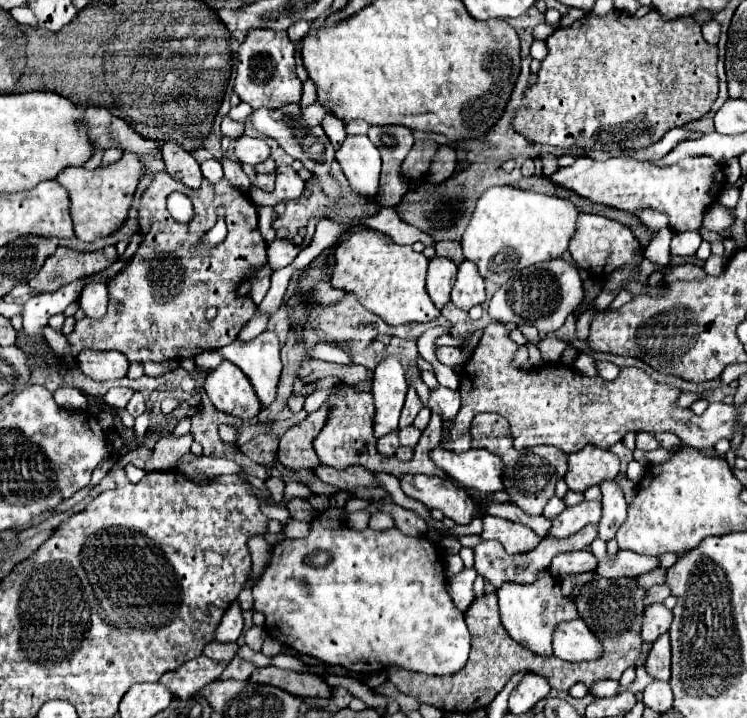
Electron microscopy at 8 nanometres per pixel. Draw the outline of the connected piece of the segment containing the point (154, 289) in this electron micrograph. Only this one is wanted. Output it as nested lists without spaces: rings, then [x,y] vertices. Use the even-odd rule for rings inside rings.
[[[155,172],[141,196],[139,228],[143,238],[141,254],[135,252],[125,268],[109,280],[107,314],[99,320],[77,320],[73,334],[67,336],[73,356],[83,348],[93,348],[119,350],[129,362],[163,362],[195,358],[203,350],[231,344],[255,312],[251,296],[241,296],[237,290],[267,264],[267,242],[257,228],[257,206],[249,194],[231,186],[225,176],[215,184],[203,178],[201,188],[193,190],[167,172]],[[171,192],[183,192],[193,200],[195,214],[189,224],[175,222],[167,212],[165,200]],[[219,208],[225,208],[227,238],[213,250],[199,250],[199,238],[213,228]],[[117,302],[123,302],[123,312],[117,312]],[[209,306],[219,310],[211,322],[205,320]]]

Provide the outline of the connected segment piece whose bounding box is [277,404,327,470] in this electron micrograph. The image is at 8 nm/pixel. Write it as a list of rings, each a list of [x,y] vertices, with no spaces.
[[[323,404],[317,412],[309,414],[303,422],[289,428],[281,436],[277,458],[283,466],[293,470],[299,470],[299,468],[311,470],[315,468],[315,464],[319,464],[319,458],[313,450],[313,440],[319,428],[323,428],[325,416],[327,416],[327,404]]]

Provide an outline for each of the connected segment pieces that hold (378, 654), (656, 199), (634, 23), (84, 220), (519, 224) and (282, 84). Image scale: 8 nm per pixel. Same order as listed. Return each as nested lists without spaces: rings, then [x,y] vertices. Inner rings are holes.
[[[315,518],[309,524],[309,534],[305,538],[295,538],[289,540],[285,538],[281,544],[277,544],[273,548],[271,560],[267,564],[267,568],[263,570],[261,578],[253,584],[253,608],[251,612],[261,612],[265,616],[265,630],[277,638],[281,644],[285,646],[293,646],[297,652],[313,656],[325,664],[339,664],[347,670],[353,672],[363,672],[363,674],[371,674],[377,670],[383,670],[387,666],[403,666],[407,670],[415,670],[415,672],[423,672],[423,674],[435,674],[435,676],[445,676],[445,674],[455,674],[459,672],[459,668],[463,668],[463,664],[467,662],[469,656],[469,632],[463,620],[463,614],[455,608],[455,604],[451,602],[451,596],[447,592],[447,578],[445,578],[445,568],[443,568],[443,558],[437,550],[437,544],[433,544],[429,538],[421,536],[405,536],[401,530],[397,530],[395,526],[389,530],[371,530],[367,528],[365,532],[355,532],[351,530],[345,522],[341,522],[339,518]]]
[[[689,156],[671,166],[657,164],[653,160],[641,162],[635,158],[609,158],[605,162],[579,158],[575,164],[555,172],[551,180],[559,186],[573,190],[579,196],[619,210],[627,210],[635,216],[639,216],[641,210],[657,210],[669,216],[669,228],[673,232],[695,232],[701,228],[701,216],[705,208],[715,202],[715,176],[719,194],[725,186],[723,166],[709,156]]]
[[[649,10],[645,16],[637,18],[637,16],[627,16],[623,12],[613,12],[607,16],[585,16],[577,22],[573,22],[567,28],[557,28],[549,38],[547,38],[547,56],[541,62],[541,68],[537,72],[537,82],[533,86],[529,86],[523,92],[523,100],[521,106],[517,108],[511,126],[515,128],[515,132],[519,132],[521,136],[525,136],[529,142],[539,142],[539,144],[551,144],[551,146],[559,146],[559,148],[573,148],[573,146],[589,146],[595,150],[631,150],[631,148],[645,148],[657,140],[661,140],[661,136],[677,126],[683,126],[687,122],[693,122],[697,118],[703,118],[715,98],[717,98],[717,46],[711,46],[703,40],[701,34],[701,26],[691,18],[691,16],[683,16],[677,20],[663,20],[659,18],[661,14],[655,10]]]
[[[125,152],[119,162],[109,166],[99,166],[97,170],[85,170],[85,168],[65,168],[57,174],[57,182],[67,190],[69,194],[69,212],[75,228],[75,236],[83,242],[91,242],[97,236],[107,236],[115,232],[123,220],[127,218],[127,210],[133,200],[133,192],[137,188],[139,178],[143,176],[143,166],[137,160],[135,154]]]
[[[491,186],[475,204],[461,236],[461,248],[465,258],[477,264],[479,274],[485,280],[501,286],[515,270],[559,258],[575,234],[577,216],[577,208],[565,198],[545,196],[515,186]]]
[[[271,28],[249,30],[249,34],[245,36],[245,40],[239,44],[237,50],[237,76],[233,92],[241,98],[241,102],[251,104],[251,108],[261,106],[279,108],[287,102],[301,100],[301,82],[295,76],[295,42],[287,36],[285,30],[279,32]],[[255,70],[261,70],[261,74],[257,74]]]

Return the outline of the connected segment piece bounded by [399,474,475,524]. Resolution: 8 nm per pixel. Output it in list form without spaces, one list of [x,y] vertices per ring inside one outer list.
[[[413,474],[413,476],[401,476],[399,482],[407,496],[423,502],[429,510],[437,508],[457,524],[471,522],[475,504],[471,496],[463,488],[455,486],[451,480],[445,480],[441,476]]]

